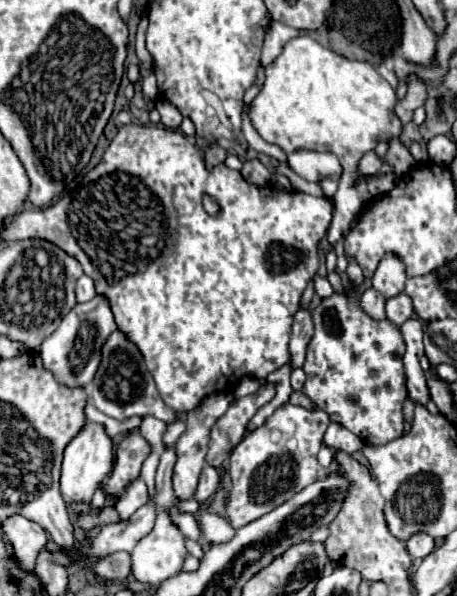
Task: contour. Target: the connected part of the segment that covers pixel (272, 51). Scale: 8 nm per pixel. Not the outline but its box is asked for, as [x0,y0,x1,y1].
[261,22,299,66]

